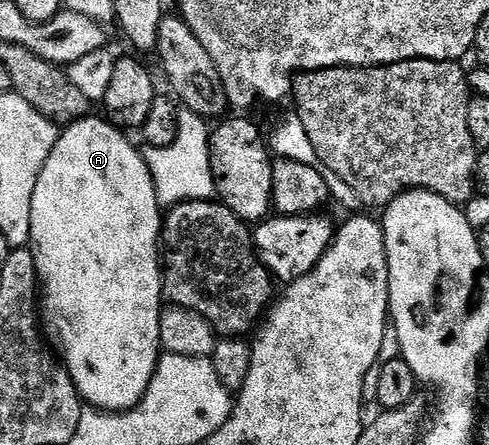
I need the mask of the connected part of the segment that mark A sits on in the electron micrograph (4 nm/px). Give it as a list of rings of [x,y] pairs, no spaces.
[[[88,115],[81,118],[80,121],[73,121],[70,125],[66,126],[60,132],[57,143],[53,147],[53,151],[49,155],[49,159],[45,163],[45,167],[41,171],[41,175],[37,179],[37,187],[33,191],[33,211],[31,212],[31,245],[35,254],[35,262],[37,263],[37,271],[39,272],[39,283],[41,286],[41,321],[45,326],[45,333],[48,338],[53,342],[55,340],[54,348],[61,354],[62,360],[65,362],[69,375],[73,379],[73,383],[77,387],[79,396],[83,398],[88,406],[94,407],[100,411],[108,413],[121,413],[124,409],[131,409],[136,405],[141,398],[145,395],[145,391],[151,388],[151,377],[155,373],[155,366],[159,364],[161,356],[161,346],[159,344],[159,315],[165,308],[165,298],[163,295],[163,268],[161,264],[161,238],[163,235],[163,218],[165,216],[164,210],[159,204],[157,199],[157,191],[153,183],[153,175],[147,166],[146,156],[142,152],[138,153],[135,150],[135,145],[130,141],[128,134],[119,126],[111,124],[110,121],[104,119],[102,116],[95,117],[96,115]]]

